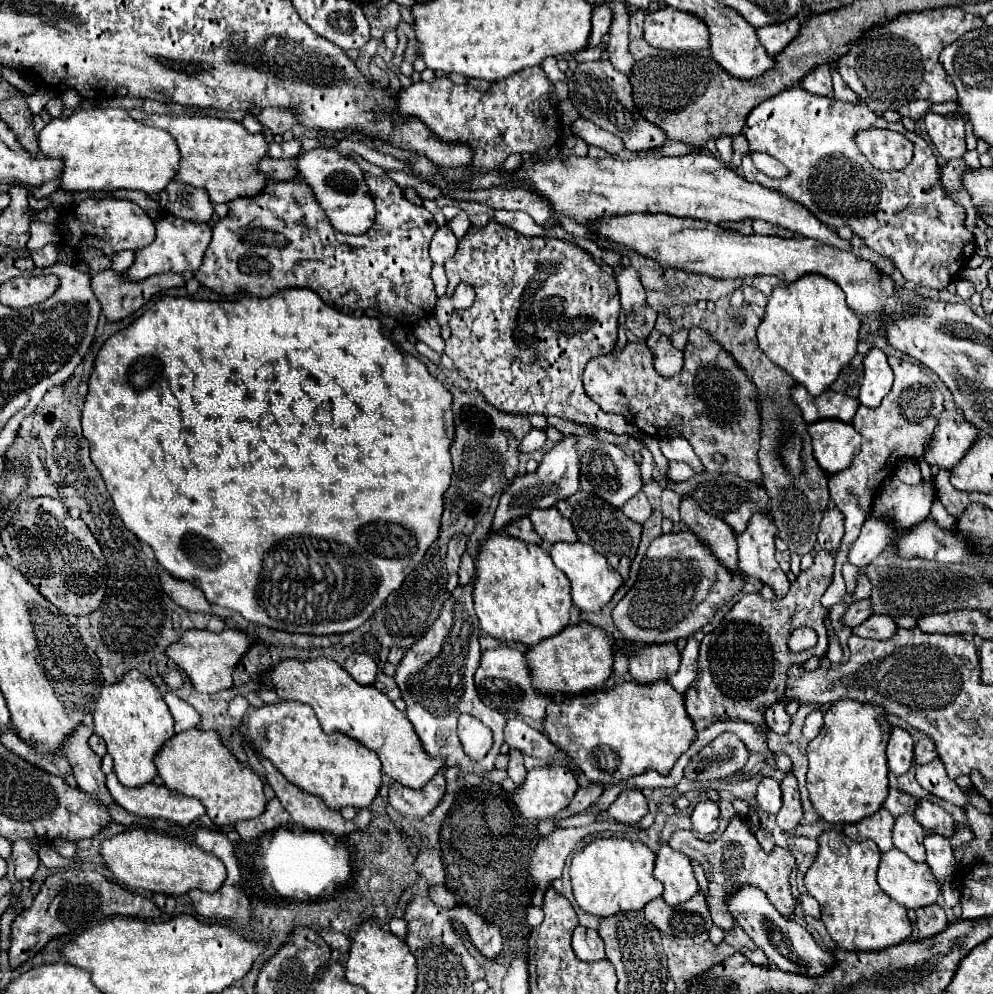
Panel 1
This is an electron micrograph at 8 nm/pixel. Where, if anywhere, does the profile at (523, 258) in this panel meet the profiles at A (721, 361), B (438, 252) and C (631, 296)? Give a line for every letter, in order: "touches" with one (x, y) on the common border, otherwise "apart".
A: touches (598, 403)
B: touches (453, 255)
C: touches (618, 293)

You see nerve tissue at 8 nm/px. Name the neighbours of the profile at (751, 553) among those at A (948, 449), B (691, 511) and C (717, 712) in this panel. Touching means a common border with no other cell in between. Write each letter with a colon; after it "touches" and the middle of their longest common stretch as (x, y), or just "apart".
A: apart
B: touches (737, 552)
C: touches (786, 592)

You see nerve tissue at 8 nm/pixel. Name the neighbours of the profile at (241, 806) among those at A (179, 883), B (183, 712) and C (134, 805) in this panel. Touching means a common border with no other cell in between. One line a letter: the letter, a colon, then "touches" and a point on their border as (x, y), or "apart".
A: apart
B: touches (187, 729)
C: touches (187, 796)

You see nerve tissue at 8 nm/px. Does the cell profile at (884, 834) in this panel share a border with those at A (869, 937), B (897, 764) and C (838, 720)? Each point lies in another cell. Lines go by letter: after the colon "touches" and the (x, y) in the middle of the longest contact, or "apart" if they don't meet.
A: touches (863, 840)
B: apart
C: touches (863, 819)

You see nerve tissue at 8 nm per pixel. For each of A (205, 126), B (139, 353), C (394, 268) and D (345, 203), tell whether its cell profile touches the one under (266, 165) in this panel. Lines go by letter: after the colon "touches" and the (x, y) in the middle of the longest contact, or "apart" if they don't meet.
A: touches (260, 171)
B: apart
C: touches (282, 181)
D: touches (295, 168)

